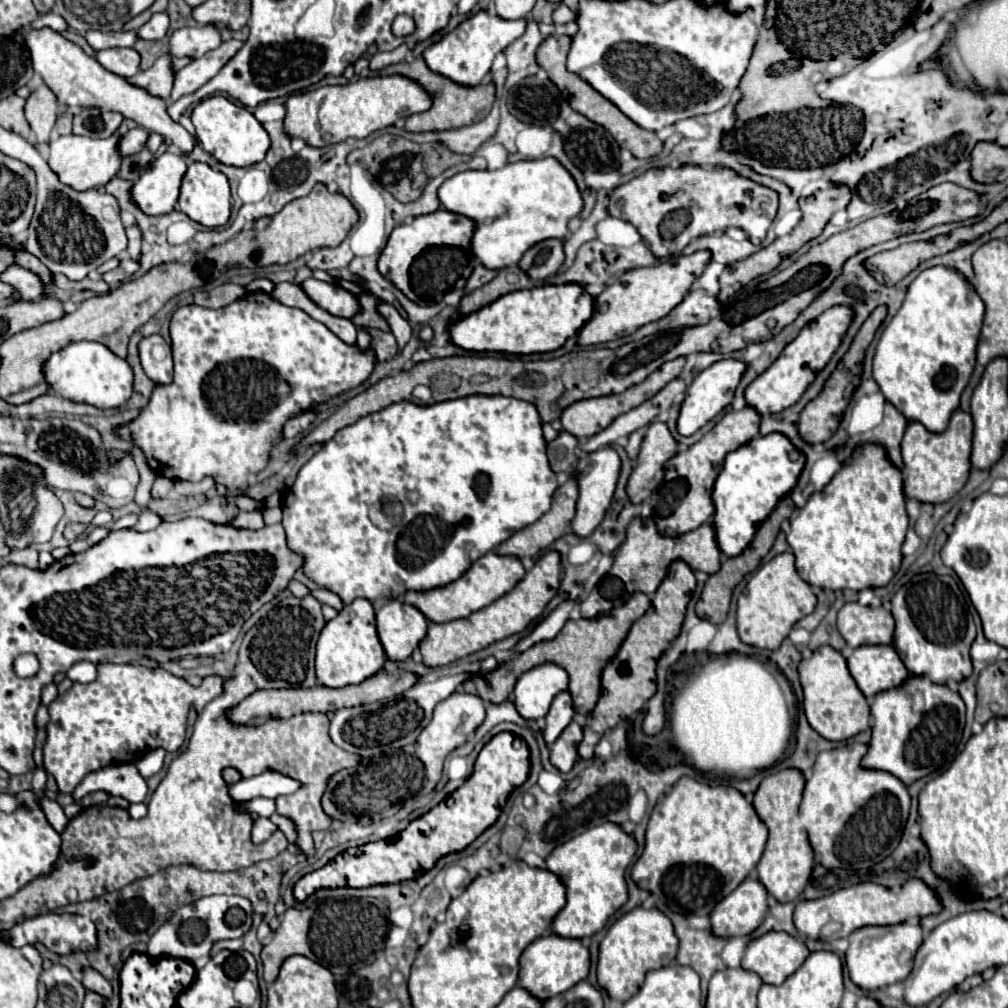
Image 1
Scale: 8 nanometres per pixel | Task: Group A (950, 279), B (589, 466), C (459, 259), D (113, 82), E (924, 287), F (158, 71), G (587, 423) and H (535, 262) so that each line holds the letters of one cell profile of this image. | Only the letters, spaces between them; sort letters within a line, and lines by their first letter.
A E
B
C
D
F
G
H

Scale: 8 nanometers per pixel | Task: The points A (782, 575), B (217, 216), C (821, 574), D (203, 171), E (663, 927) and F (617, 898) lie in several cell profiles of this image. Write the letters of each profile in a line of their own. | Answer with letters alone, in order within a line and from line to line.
A
B D
C
E
F

